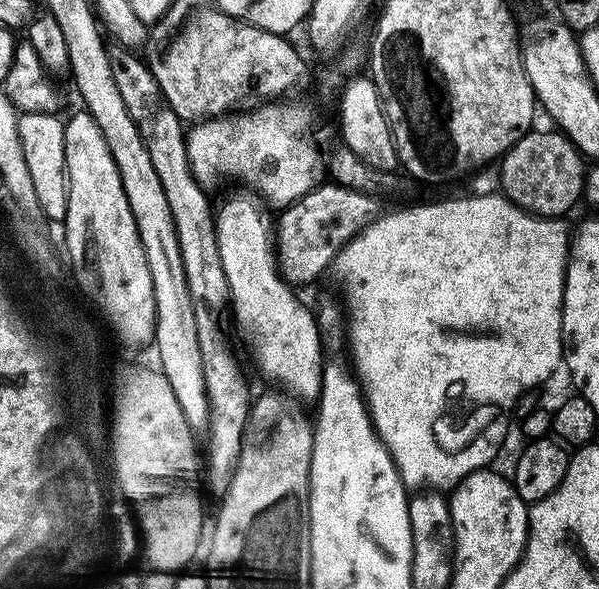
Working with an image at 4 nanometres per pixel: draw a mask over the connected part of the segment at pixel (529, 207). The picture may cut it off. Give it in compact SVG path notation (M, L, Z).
M530 132L524 134L522 138L512 146L507 153L500 159L501 166L501 187L500 193L508 198L513 205L518 206L526 214L536 214L538 218L556 218L560 219L561 214L565 214L573 205L577 198L583 194L583 155L574 148L573 143L560 132L553 134L537 134Z

